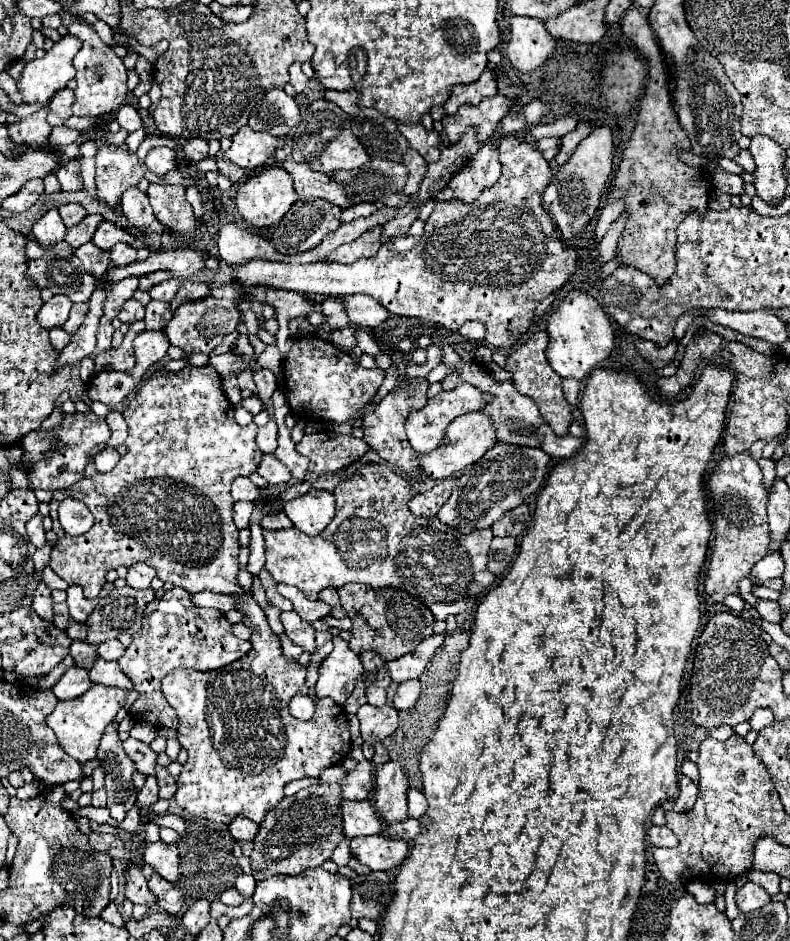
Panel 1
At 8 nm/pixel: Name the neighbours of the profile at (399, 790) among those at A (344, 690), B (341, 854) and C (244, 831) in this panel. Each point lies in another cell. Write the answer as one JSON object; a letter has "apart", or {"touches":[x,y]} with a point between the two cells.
{"A":"apart","B":"apart","C":"apart"}

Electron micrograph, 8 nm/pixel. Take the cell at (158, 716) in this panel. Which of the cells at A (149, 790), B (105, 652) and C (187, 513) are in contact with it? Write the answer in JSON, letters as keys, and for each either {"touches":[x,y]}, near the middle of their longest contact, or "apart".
{"A":"apart","B":{"touches":[121,655]},"C":{"touches":[183,589]}}

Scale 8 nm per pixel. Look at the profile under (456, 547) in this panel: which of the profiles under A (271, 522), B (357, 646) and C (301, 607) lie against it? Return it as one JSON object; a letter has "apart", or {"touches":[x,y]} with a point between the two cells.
{"A":{"touches":[278,529]},"B":{"touches":[381,589]},"C":{"touches":[298,589]}}

